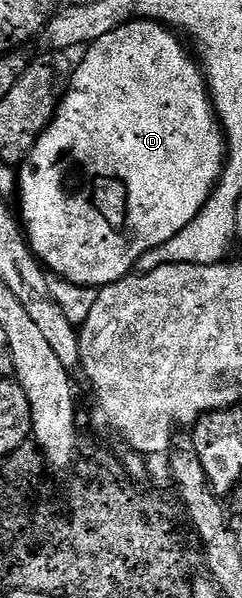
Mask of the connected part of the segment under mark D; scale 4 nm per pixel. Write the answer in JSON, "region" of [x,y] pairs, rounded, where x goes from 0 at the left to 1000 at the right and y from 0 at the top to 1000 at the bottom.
{"region":[[[541,35],[471,48],[455,55],[438,55],[430,62],[393,72],[376,74],[347,87],[347,100],[314,112],[314,120],[298,125],[298,140],[281,145],[281,154],[260,154],[256,164],[240,172],[240,184],[215,194],[215,204],[198,207],[194,216],[157,229],[157,236],[140,242],[140,249],[124,254],[112,266],[74,279],[74,328],[83,326],[83,353],[74,346],[74,360],[91,368],[95,385],[107,388],[107,405],[132,416],[136,426],[169,435],[178,445],[202,455],[227,457],[236,462],[285,467],[293,473],[318,473],[326,480],[393,480],[401,483],[446,480],[459,473],[483,473],[492,467],[512,467],[521,462],[550,458],[562,438],[591,430],[607,420],[628,420],[640,413],[674,415],[711,401],[752,383],[769,383],[769,376],[785,376],[785,370],[802,370],[802,363],[851,343],[851,336],[872,329],[893,316],[893,308],[905,306],[913,293],[926,289],[934,278],[934,226],[917,217],[917,207],[884,184],[884,174],[868,164],[860,140],[847,130],[847,120],[835,117],[831,107],[806,97],[798,100],[777,94],[769,80],[744,74],[740,57],[723,50],[698,48],[669,37],[640,35]]]}

